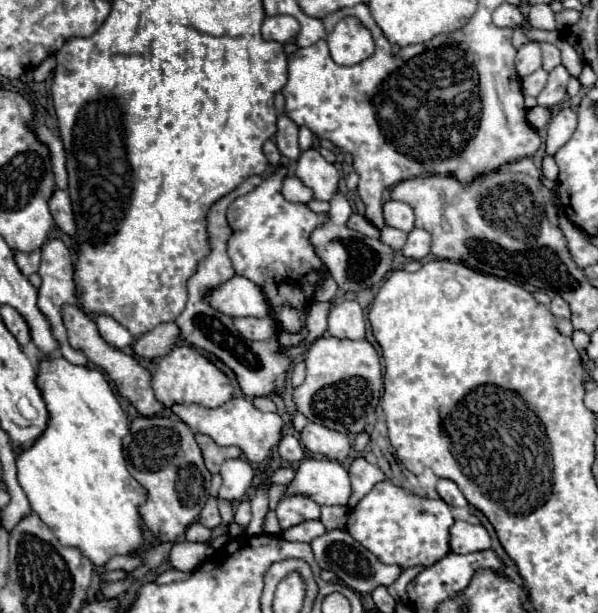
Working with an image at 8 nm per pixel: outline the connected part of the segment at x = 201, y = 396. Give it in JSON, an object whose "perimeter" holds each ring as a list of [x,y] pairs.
{"perimeter":[[[177,345],[169,355],[161,357],[157,371],[153,373],[153,391],[155,397],[171,407],[173,403],[197,403],[203,407],[221,407],[233,397],[233,385],[229,377],[213,365],[207,357],[197,353],[195,347],[191,345]]]}

